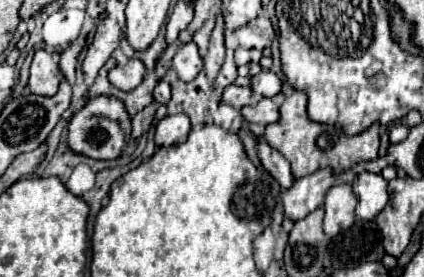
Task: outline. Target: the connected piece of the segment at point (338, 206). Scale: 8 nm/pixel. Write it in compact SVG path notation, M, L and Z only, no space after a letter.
M346 183L334 185L326 193L326 201L324 201L324 209L326 209L324 233L334 237L340 231L350 229L350 225L354 225L354 221L356 221L356 213L354 213L356 203L358 203L358 199L350 185L346 185Z

